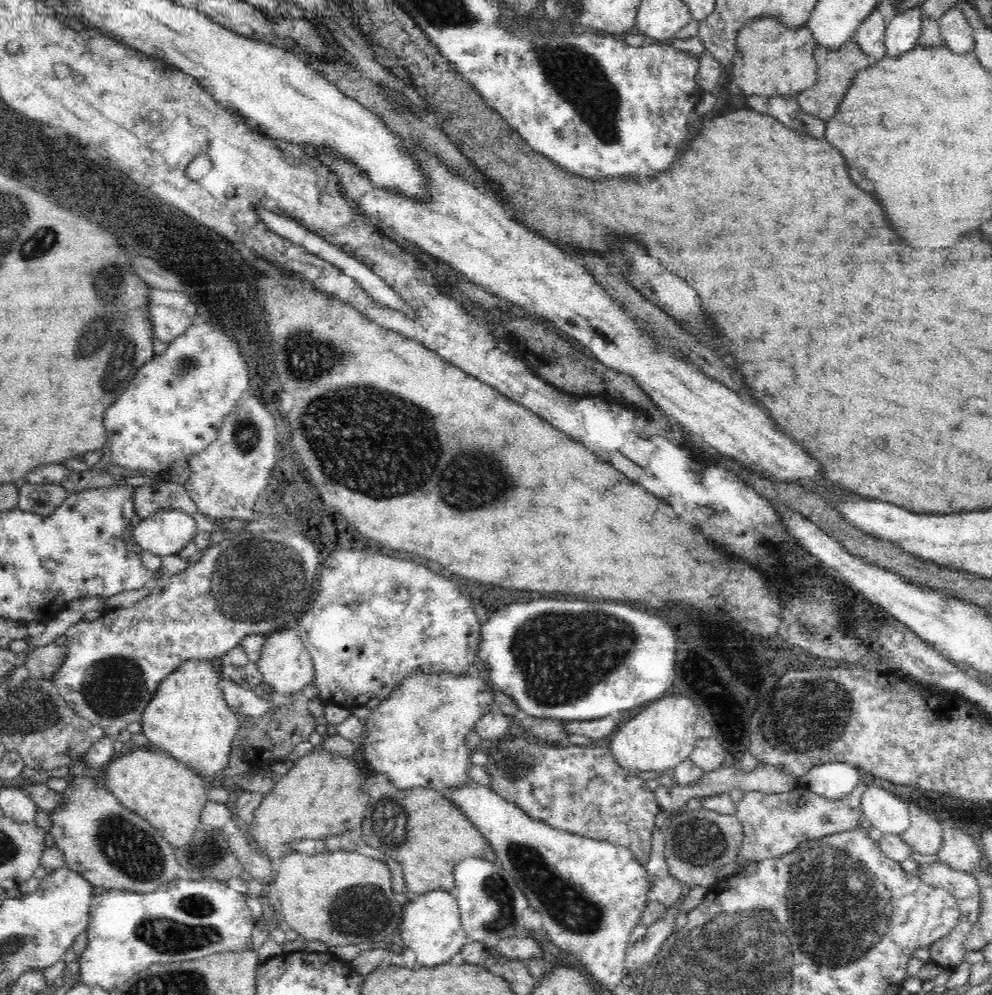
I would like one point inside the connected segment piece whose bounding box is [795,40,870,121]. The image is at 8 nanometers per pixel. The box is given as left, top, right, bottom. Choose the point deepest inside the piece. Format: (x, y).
(837, 68)

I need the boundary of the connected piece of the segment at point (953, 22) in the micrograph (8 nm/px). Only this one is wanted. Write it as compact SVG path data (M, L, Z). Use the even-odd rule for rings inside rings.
M956 4L954 7L950 6L938 21L941 35L945 40L944 43L952 52L956 54L973 52L972 27Z

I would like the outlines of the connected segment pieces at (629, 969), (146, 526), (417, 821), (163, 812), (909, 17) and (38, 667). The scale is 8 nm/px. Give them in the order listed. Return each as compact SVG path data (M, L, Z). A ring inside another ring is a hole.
M684 886L681 900L668 907L665 915L647 928L647 933L644 937L626 949L626 973L637 974L640 971L644 971L650 964L650 961L666 942L666 939L676 930L675 922L676 917L680 914L680 908L682 908L681 901L688 896L690 891L691 888Z
M164 509L135 521L128 537L156 556L178 555L199 530L195 517L181 510Z
M370 774L363 788L369 801L359 829L361 838L402 864L407 895L423 895L437 889L453 893L456 864L466 857L497 860L482 833L438 790L424 787L400 790L384 774Z
M135 747L129 753L112 759L104 769L103 785L124 808L147 820L174 847L186 846L198 831L200 815L209 801L205 779L165 751Z
M912 7L896 14L886 26L884 34L884 46L888 57L906 54L918 45L921 22L920 7Z
M60 641L52 642L46 646L30 649L25 667L34 678L51 680L64 662L67 649Z

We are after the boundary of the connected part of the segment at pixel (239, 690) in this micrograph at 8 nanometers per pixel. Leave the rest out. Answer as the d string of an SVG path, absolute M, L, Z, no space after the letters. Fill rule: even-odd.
M222 678L219 688L223 690L225 701L238 716L258 717L272 712L272 705L261 696L256 696L254 689L247 689L229 678Z

